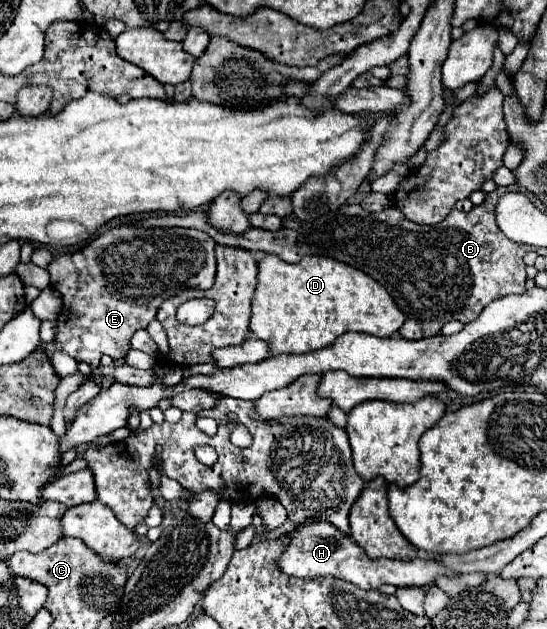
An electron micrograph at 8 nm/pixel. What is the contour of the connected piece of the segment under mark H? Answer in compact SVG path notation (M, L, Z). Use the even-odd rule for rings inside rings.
M310 519L304 525L296 525L292 533L288 533L288 543L284 553L278 557L278 567L286 575L302 577L302 579L314 579L332 575L344 581L354 583L360 589L378 589L384 583L396 585L396 587L424 587L428 583L434 583L440 575L454 577L456 573L450 573L442 563L430 561L430 559L412 559L412 561L396 561L396 559L368 559L362 547L356 545L350 537L346 537L340 529L336 529L326 519Z

